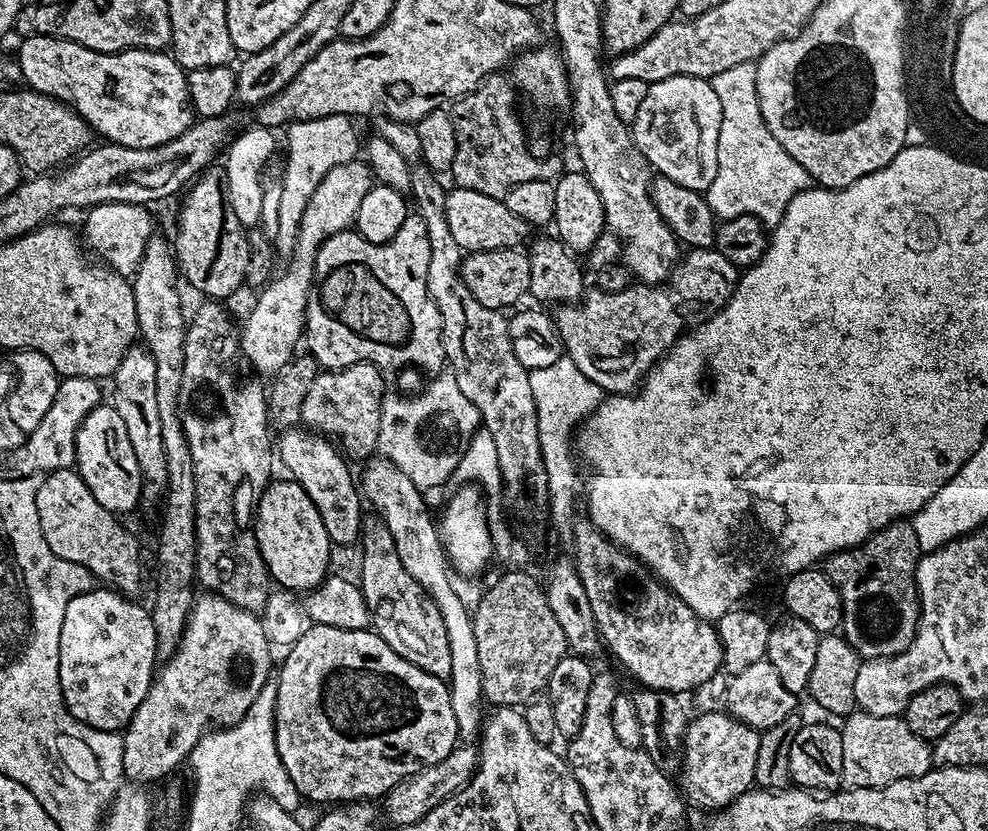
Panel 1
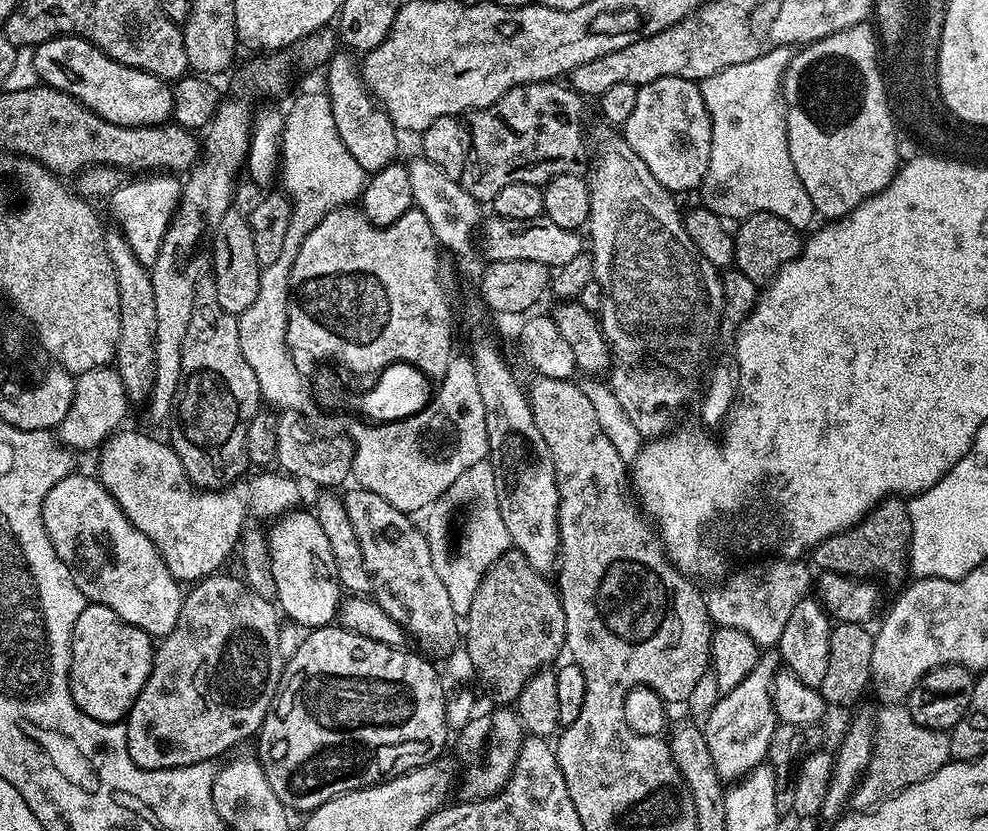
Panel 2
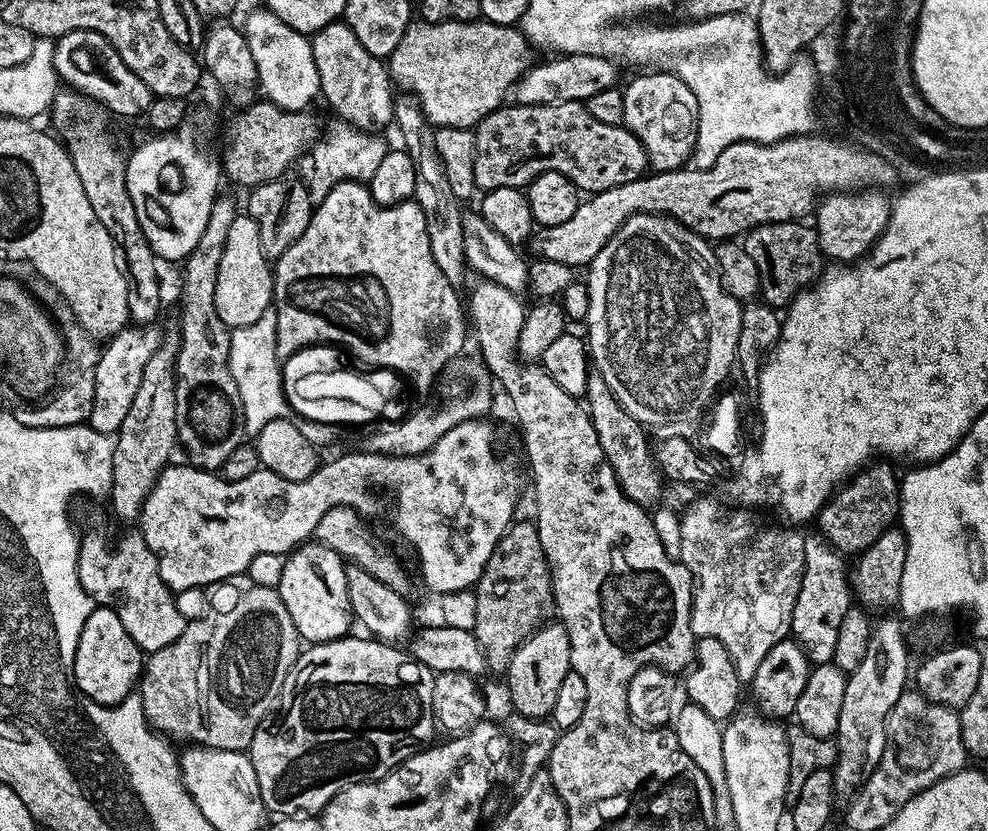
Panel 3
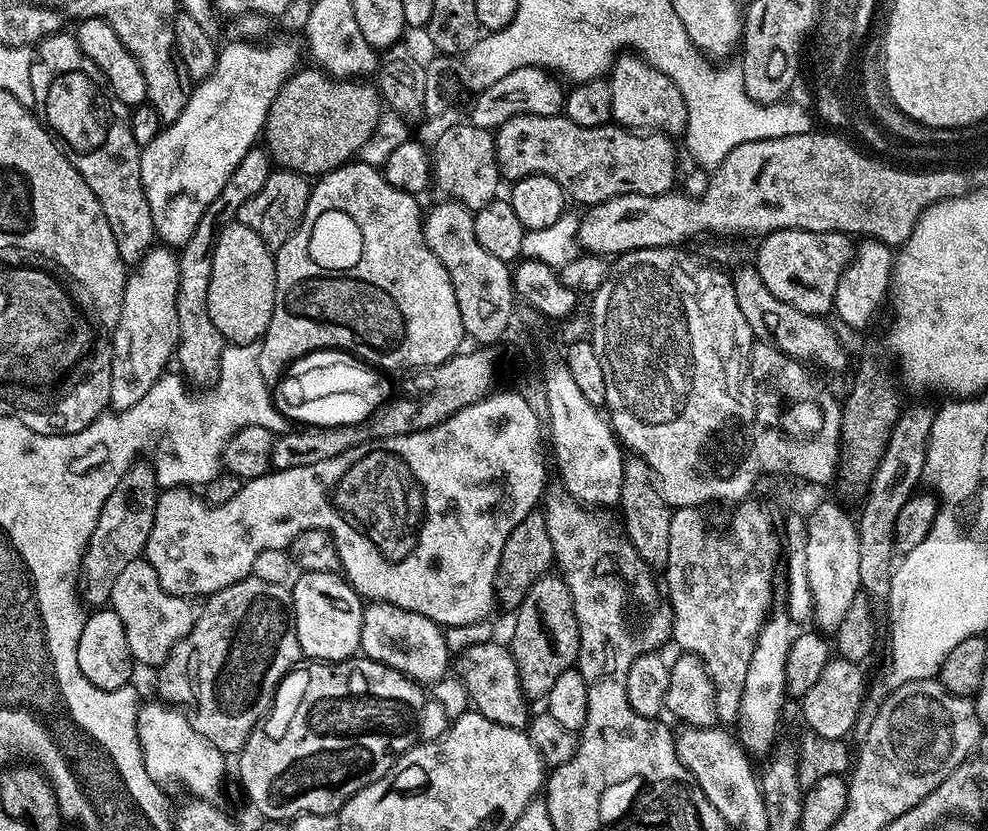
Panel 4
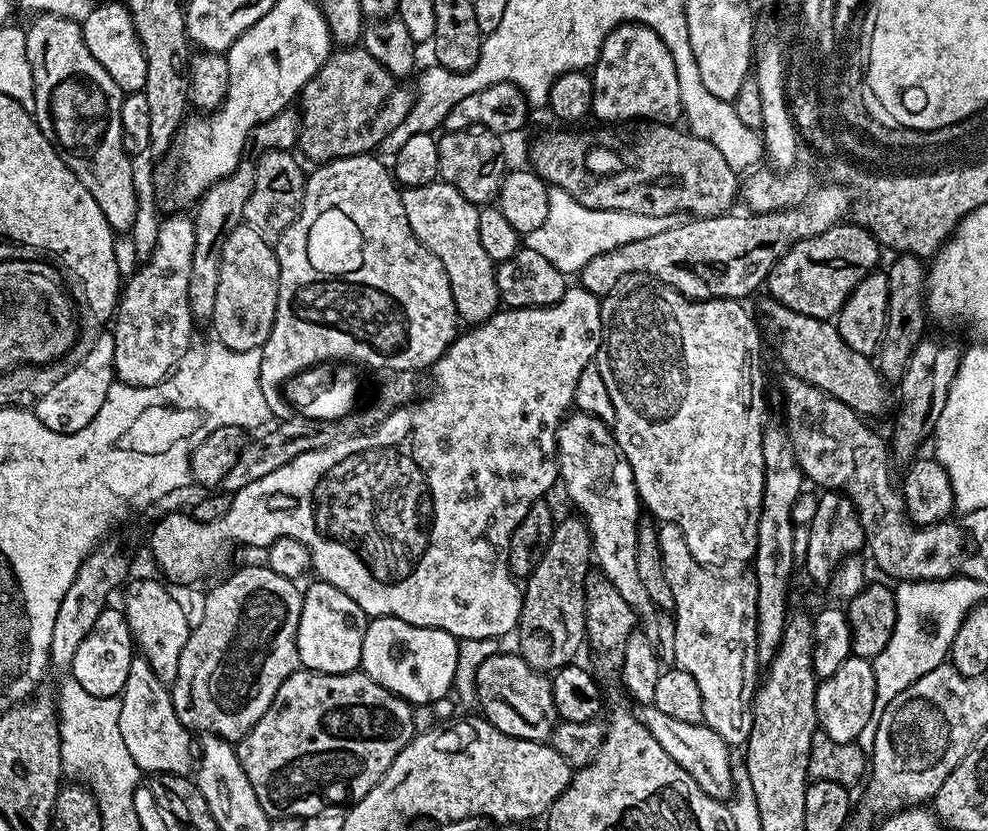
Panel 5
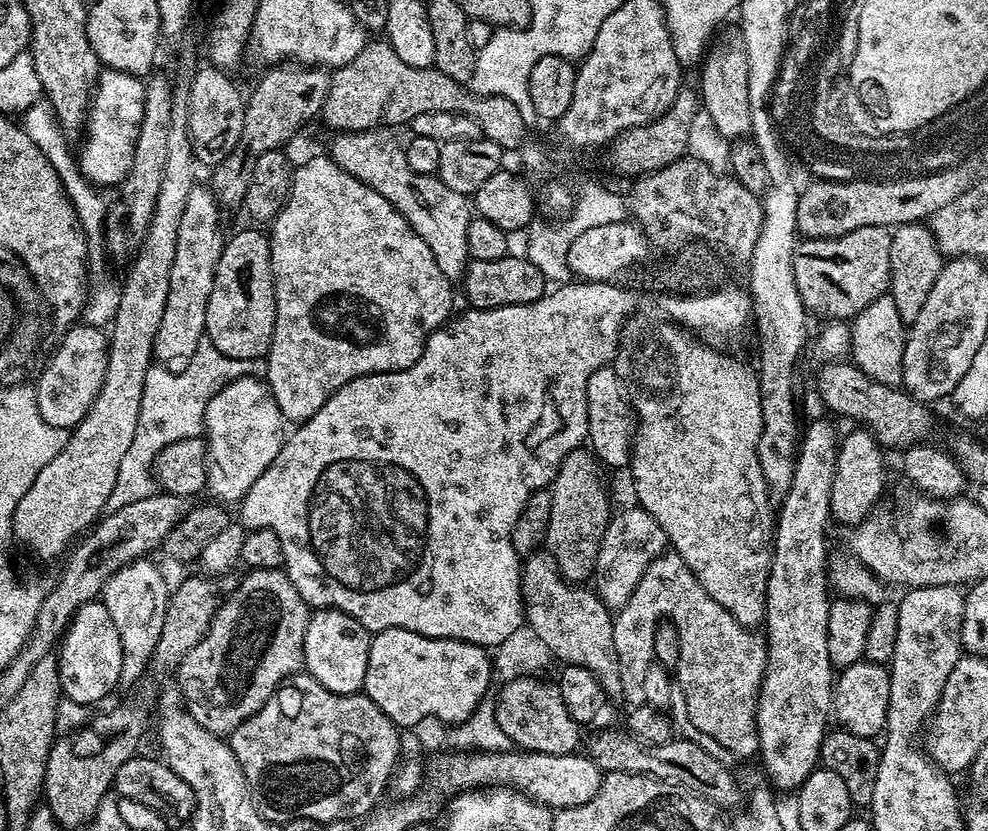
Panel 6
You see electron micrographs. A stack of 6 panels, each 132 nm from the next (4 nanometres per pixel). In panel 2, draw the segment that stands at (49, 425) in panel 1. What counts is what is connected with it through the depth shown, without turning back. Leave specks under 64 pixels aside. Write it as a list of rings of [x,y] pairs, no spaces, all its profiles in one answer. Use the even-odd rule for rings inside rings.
[[[105,366],[79,373],[76,376],[74,402],[70,404],[70,410],[66,410],[66,418],[62,418],[58,429],[59,443],[69,449],[77,448],[80,452],[88,452],[91,448],[99,449],[123,425],[120,423],[128,408],[130,409],[130,401],[115,367]]]

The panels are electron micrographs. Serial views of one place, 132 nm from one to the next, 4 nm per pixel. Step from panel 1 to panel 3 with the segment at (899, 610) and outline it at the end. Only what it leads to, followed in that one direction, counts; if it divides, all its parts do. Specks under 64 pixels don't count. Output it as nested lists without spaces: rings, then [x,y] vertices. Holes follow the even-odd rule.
[[[872,462],[860,469],[824,505],[819,517],[819,531],[841,554],[865,552],[882,534],[897,523],[900,514],[900,480],[888,462]]]

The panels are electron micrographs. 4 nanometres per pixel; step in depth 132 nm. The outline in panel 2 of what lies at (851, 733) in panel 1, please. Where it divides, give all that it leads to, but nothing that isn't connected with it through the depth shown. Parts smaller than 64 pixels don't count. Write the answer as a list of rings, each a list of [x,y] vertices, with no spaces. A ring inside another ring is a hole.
[[[903,703],[885,704],[877,709],[874,712],[876,733],[868,769],[864,771],[864,777],[860,779],[860,785],[850,801],[851,807],[856,810],[875,808],[903,788],[914,786],[914,782],[930,778],[930,774],[942,770],[942,766],[946,766],[953,759],[952,742],[948,732],[918,726],[918,722],[910,718]]]

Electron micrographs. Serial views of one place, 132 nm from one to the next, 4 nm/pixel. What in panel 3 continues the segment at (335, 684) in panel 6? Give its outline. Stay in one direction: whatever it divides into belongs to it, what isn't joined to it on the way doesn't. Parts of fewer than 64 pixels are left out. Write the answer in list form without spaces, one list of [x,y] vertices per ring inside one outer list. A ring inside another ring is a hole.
[[[305,542],[287,553],[278,591],[301,641],[325,644],[349,635],[354,617],[350,594],[346,594],[346,560],[325,544]]]

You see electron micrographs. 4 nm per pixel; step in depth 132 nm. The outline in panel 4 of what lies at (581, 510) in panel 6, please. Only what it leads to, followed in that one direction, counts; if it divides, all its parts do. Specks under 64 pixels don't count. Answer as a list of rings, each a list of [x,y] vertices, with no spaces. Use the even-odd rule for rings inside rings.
[[[559,575],[543,576],[526,594],[526,598],[515,609],[516,625],[512,628],[510,651],[520,679],[520,689],[525,697],[547,697],[550,686],[554,686],[562,670],[573,667],[580,654],[580,631],[578,618],[574,614],[574,602],[570,590]]]

